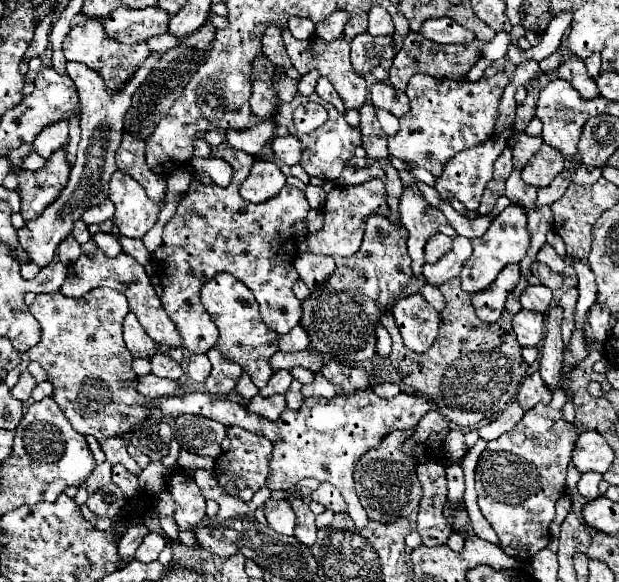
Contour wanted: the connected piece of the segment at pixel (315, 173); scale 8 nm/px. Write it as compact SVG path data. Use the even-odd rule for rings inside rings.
M313 93L313 95L309 95L309 97L297 95L297 97L295 97L295 101L285 103L285 105L281 107L281 113L275 117L275 121L277 121L277 125L285 125L285 127L291 131L291 135L295 135L295 137L299 137L299 139L301 139L301 143L303 143L301 167L305 169L305 173L307 173L309 177L337 179L337 177L341 175L341 171L343 171L345 163L353 157L355 149L361 145L361 131L359 131L359 129L353 129L353 127L345 121L345 117L343 117L343 115L341 115L341 113L331 105L331 103L325 103L325 101L323 101L321 97L317 97L315 93ZM307 101L313 101L313 103L323 105L323 107L327 109L327 113L329 113L329 119L325 121L325 125L323 125L323 127L315 129L315 131L313 131L313 133L309 133L309 135L303 135L303 133L299 133L299 131L295 129L295 125L293 125L293 109L297 109L301 103L307 103Z

